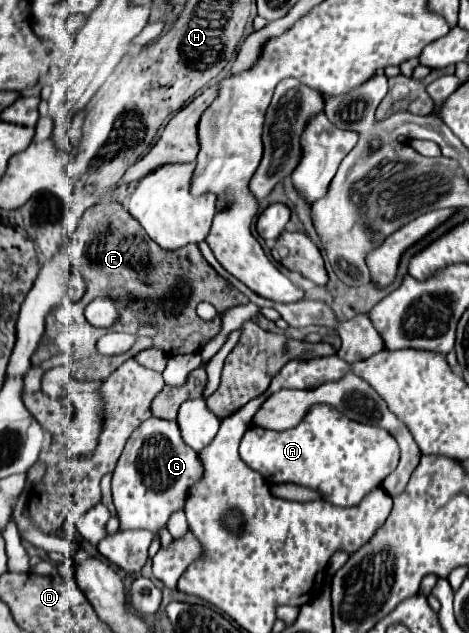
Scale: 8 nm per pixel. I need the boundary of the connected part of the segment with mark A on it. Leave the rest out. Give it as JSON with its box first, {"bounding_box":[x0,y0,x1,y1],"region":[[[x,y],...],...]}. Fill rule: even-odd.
{"bounding_box":[240,405,400,507],"region":[[[312,405],[300,425],[288,431],[270,431],[250,425],[240,443],[242,461],[256,469],[270,485],[296,483],[326,495],[326,501],[350,507],[358,505],[366,493],[380,487],[384,477],[398,465],[400,449],[396,439],[382,427],[348,419],[332,405]]]}

